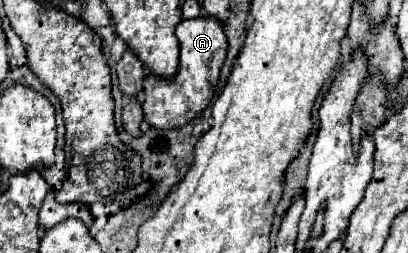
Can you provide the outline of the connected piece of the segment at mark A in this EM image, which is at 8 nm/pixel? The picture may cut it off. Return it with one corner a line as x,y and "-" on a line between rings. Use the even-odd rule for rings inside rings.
216,17
184,19
176,27
176,37
180,41
180,67
176,79
166,81
152,75
144,79
144,119
160,131
184,127
208,107
228,51
228,39

